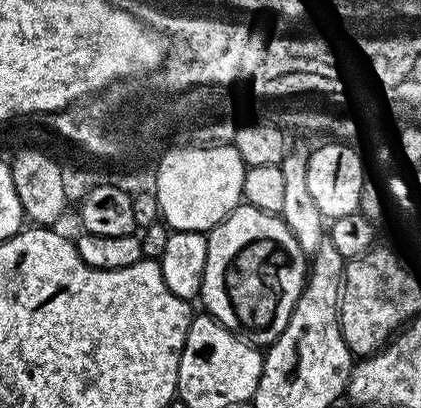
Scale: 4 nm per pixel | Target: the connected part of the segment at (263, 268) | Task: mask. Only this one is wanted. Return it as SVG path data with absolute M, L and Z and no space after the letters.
M244 204L236 206L223 221L207 234L207 268L203 272L203 288L200 305L223 328L239 335L244 342L258 348L268 348L287 328L287 320L291 320L292 310L305 287L307 275L307 255L295 236L291 236L291 228L280 216L268 214L254 206Z

